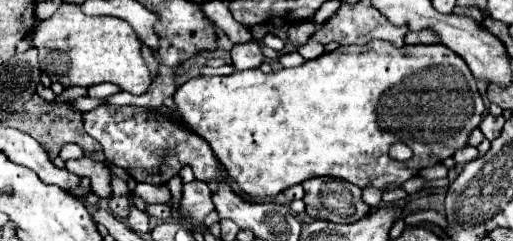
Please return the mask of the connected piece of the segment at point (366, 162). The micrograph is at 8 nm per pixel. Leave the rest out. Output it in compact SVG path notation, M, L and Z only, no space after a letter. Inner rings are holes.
M375 40L369 42L365 46L339 46L333 52L325 52L315 60L307 60L303 66L297 68L283 68L283 70L275 70L275 72L261 72L261 70L247 70L247 72L235 72L231 76L197 76L187 80L185 84L181 84L177 88L177 92L173 94L173 102L175 108L149 108L151 114L163 114L175 122L179 122L183 128L187 128L189 132L201 136L203 140L209 142L211 150L215 152L215 156L219 158L219 162L223 164L223 168L227 170L227 174L239 184L239 188L251 196L251 198L265 198L265 196L277 196L279 192L283 192L289 186L301 184L303 180L315 178L315 176L333 176L333 178L341 178L347 180L359 188L365 186L375 186L379 190L385 190L387 184L403 184L405 180L417 176L419 170L433 166L449 156L455 154L455 150L467 146L467 138L469 134L479 126L481 122L481 114L485 112L485 104L481 100L481 94L477 90L477 82L475 76L471 74L469 66L463 62L463 58L459 58L459 54L455 54L453 50L449 50L443 44L437 46L401 46L395 48L389 42L383 40ZM395 142L405 142L411 150L413 150L413 158L399 162L393 160L389 156L389 148Z

